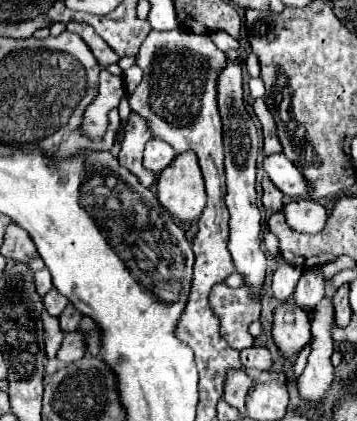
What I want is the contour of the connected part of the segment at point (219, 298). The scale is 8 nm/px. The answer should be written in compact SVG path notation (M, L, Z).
M214 286L210 292L210 306L220 316L222 338L232 348L244 350L254 344L248 326L260 318L260 300L252 296L248 286L242 288Z

